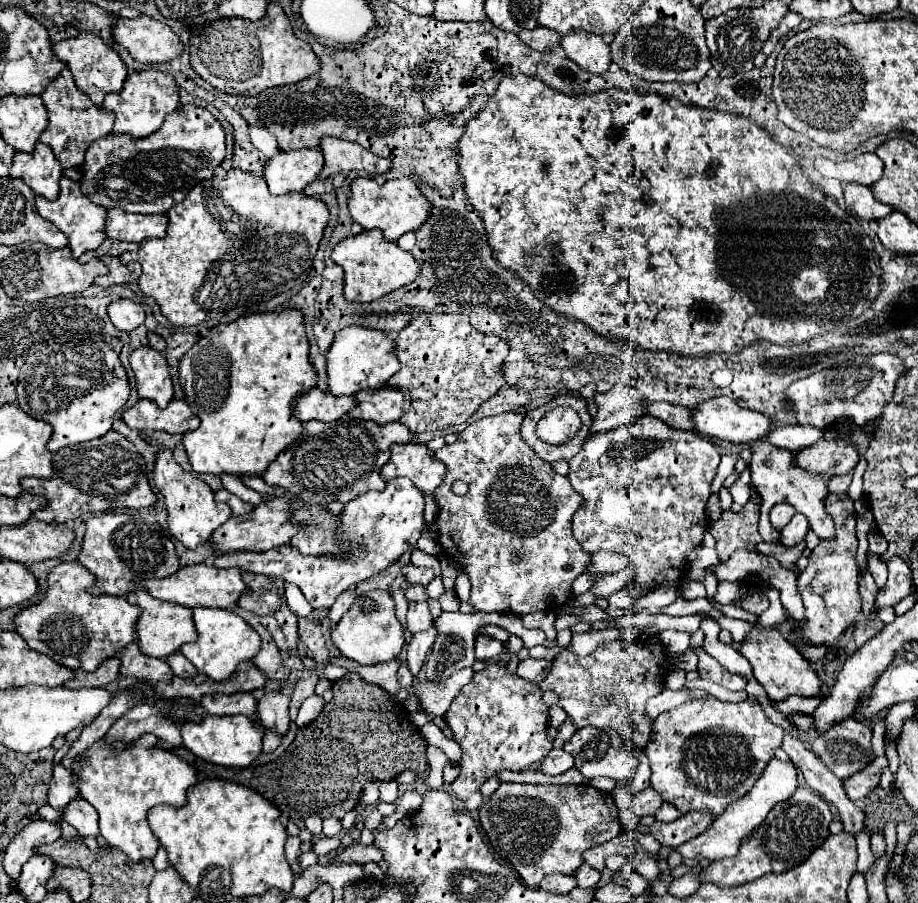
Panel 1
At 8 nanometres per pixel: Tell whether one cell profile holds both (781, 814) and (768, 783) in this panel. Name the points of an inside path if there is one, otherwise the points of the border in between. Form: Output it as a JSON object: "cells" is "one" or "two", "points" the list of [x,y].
{"cells":"two","points":[[717,861],[736,856],[740,852],[741,844],[744,843],[745,838],[748,838],[765,821],[769,812],[779,802],[788,800],[800,783]]}

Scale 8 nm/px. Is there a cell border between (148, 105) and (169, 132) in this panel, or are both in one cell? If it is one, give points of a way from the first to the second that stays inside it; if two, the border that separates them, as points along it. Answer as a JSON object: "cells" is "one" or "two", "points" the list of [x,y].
{"cells":"two","points":[[112,133],[118,135],[130,134],[133,138],[150,136],[161,128],[165,118],[171,112],[174,112],[180,104]]}

